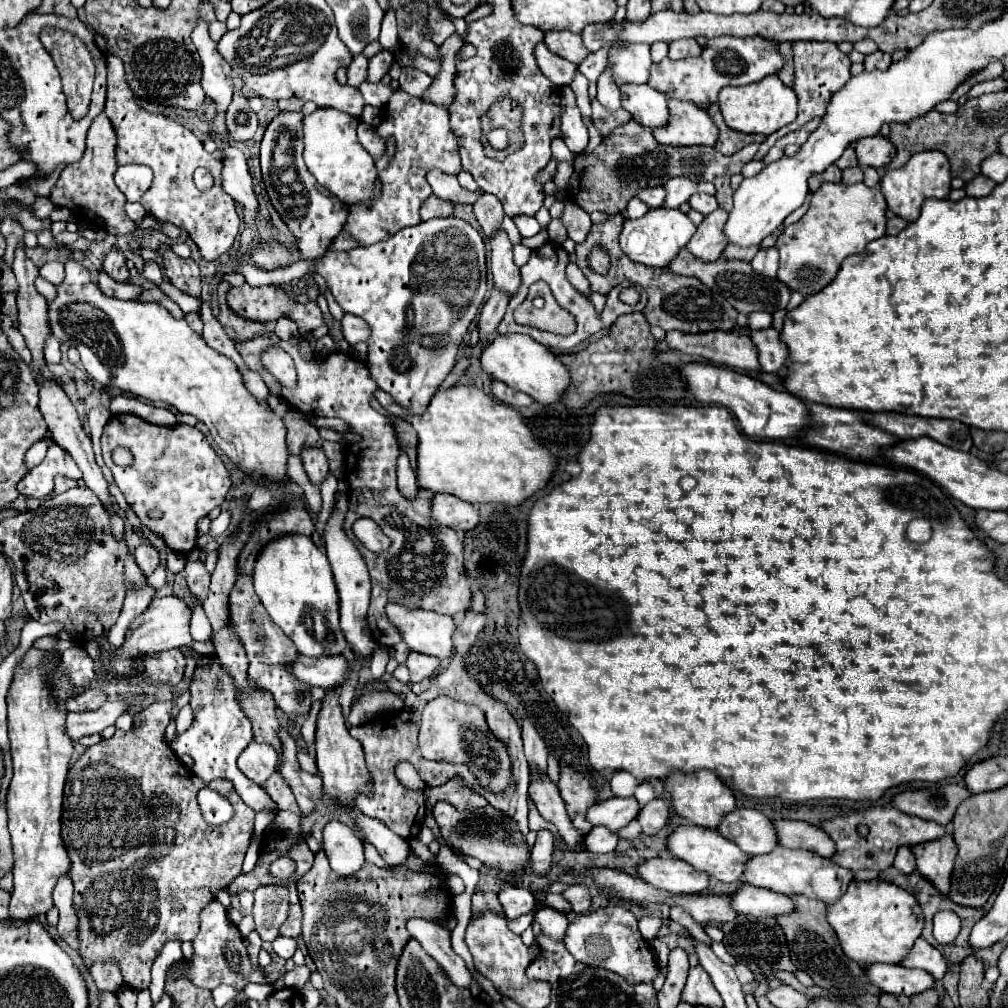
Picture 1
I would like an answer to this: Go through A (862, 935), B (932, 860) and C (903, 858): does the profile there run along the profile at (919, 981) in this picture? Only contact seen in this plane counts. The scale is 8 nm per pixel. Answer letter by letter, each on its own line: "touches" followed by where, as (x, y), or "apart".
A: touches (880, 962)
B: apart
C: apart

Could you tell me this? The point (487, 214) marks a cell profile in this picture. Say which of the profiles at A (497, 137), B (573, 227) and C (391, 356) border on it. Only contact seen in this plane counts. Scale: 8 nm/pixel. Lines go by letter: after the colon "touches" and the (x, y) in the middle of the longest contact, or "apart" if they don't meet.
A: apart
B: apart
C: touches (482, 233)

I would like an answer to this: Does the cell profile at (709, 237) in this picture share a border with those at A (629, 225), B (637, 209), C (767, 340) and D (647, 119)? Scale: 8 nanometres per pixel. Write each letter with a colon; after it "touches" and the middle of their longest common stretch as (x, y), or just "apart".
A: touches (691, 237)
B: apart
C: apart
D: apart

